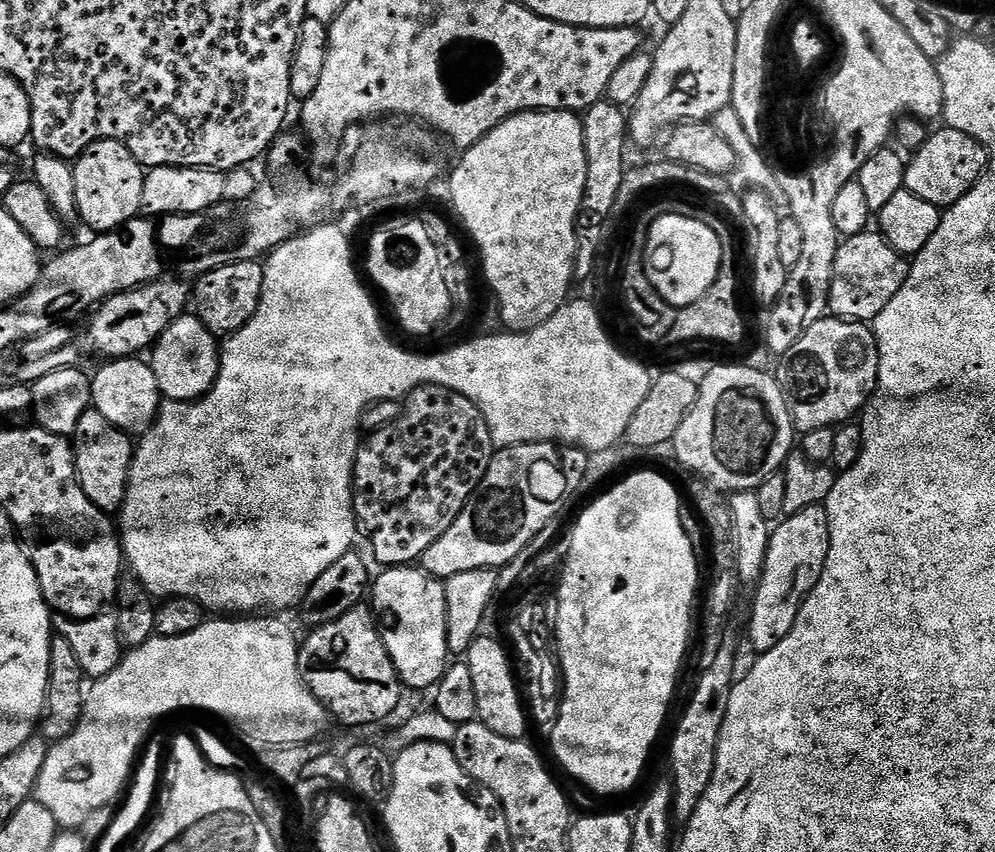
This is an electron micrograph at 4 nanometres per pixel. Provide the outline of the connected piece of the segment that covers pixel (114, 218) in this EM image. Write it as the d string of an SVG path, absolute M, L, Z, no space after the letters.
M99 140L91 144L74 164L74 187L78 194L78 216L93 229L93 233L115 232L127 220L141 215L144 203L142 190L146 169L117 140Z

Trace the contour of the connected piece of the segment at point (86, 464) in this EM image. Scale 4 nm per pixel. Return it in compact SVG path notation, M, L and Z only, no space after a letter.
M89 410L86 414L82 414L82 422L78 422L74 451L76 472L80 475L82 490L86 490L86 498L90 498L90 502L94 502L94 506L98 506L103 512L119 513L128 493L128 479L134 455L133 437L106 422L102 414Z

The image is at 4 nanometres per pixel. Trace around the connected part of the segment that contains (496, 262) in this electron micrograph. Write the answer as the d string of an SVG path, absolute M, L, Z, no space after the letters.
M519 112L487 132L477 144L467 145L463 152L464 157L457 164L455 161L447 177L452 204L480 251L484 276L496 295L503 327L530 332L569 299L568 283L574 280L576 222L586 190L583 119L575 112Z

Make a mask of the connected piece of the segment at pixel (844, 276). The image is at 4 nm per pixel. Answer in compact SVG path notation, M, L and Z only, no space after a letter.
M865 230L847 237L834 258L834 272L828 291L828 306L833 316L861 322L875 321L878 314L902 290L908 277L909 261L879 231Z

